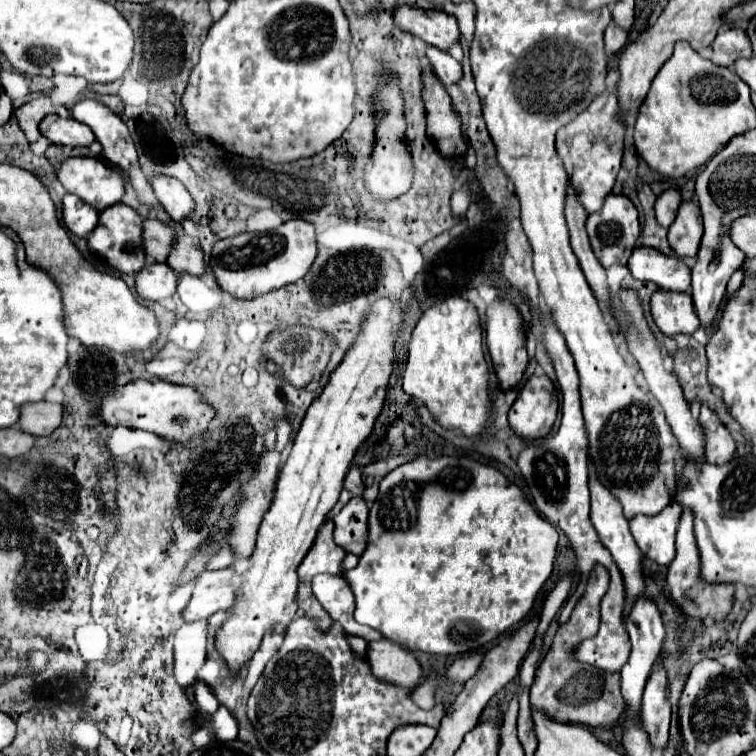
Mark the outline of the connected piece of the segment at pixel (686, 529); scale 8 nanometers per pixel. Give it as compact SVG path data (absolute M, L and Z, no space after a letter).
M683 510L679 528L677 528L677 556L669 564L667 570L667 588L671 592L671 598L681 606L681 610L699 620L711 620L711 622L723 622L733 606L733 584L705 584L699 578L699 550L695 544L695 534L693 534L693 514L689 510Z

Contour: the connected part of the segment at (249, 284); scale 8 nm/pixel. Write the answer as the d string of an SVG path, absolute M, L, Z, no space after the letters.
M293 218L261 236L259 232L247 232L219 240L211 250L209 266L223 292L239 300L253 300L257 296L263 296L267 292L273 292L277 288L301 280L311 268L315 258L317 244L313 224L307 220Z

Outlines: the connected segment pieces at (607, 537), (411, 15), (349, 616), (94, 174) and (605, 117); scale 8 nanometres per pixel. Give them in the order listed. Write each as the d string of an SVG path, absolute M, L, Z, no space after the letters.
M589 460L589 492L591 492L591 522L599 534L601 544L613 554L613 560L617 562L617 566L623 572L625 578L625 588L627 588L627 604L625 604L625 616L629 616L633 600L637 596L645 594L645 582L641 576L641 550L637 548L631 530L629 530L629 522L625 520L623 512L621 512L621 502L597 480L597 476L593 476L593 464Z
M399 6L393 10L393 18L399 28L419 36L429 46L435 46L445 52L461 38L455 16L449 16L443 10L421 10L411 6Z
M321 574L313 578L313 594L319 600L319 604L329 612L329 616L337 622L341 622L343 630L353 636L361 636L367 642L381 640L381 632L369 626L361 626L353 620L353 592L343 576L329 576Z
M65 158L57 168L57 178L69 194L79 196L97 212L117 204L125 192L121 172L99 158Z
M609 88L609 96L599 94L585 112L559 130L557 152L565 164L569 180L581 190L581 202L585 208L589 208L587 212L597 212L603 206L603 200L611 194L617 172L621 168L623 136L627 126L617 120L617 114L619 102L615 88Z

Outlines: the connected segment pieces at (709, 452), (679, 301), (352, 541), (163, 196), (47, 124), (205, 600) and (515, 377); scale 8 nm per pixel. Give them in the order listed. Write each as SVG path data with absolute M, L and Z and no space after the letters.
M701 406L699 424L705 432L705 460L709 464L727 464L735 454L735 442L729 430L707 406Z
M663 290L653 292L651 316L665 336L673 336L677 332L693 334L699 328L699 318L695 314L693 300L689 294L663 292Z
M351 498L339 514L333 516L335 522L335 542L355 556L365 552L365 536L367 536L367 504L363 498Z
M155 176L151 180L153 192L155 196L161 200L163 208L167 210L167 214L173 220L181 220L185 216L189 216L189 212L193 210L193 198L189 192L185 192L185 186L169 176Z
M57 114L45 116L39 124L39 130L53 144L63 144L63 146L89 146L95 140L93 132L85 124L73 118L61 118Z
M233 568L217 570L217 572L201 572L197 576L191 602L183 610L185 622L207 620L217 610L227 610L235 602L237 590L237 572Z
M495 298L493 304L489 304L487 308L487 332L485 332L485 342L491 354L491 362L493 362L493 370L499 382L501 390L513 390L527 368L527 350L525 350L525 332L523 332L523 322L521 316L517 312L515 306L501 302L499 298Z

